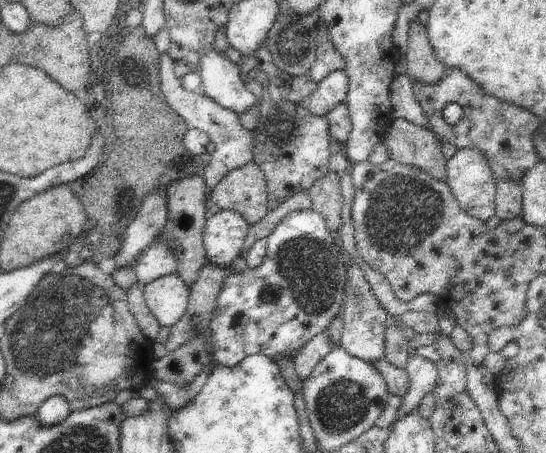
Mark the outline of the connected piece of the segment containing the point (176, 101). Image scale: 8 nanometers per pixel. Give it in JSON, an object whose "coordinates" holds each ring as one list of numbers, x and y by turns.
{"coordinates":[[165,52,160,60,161,88,159,96,162,108,172,108,187,124,189,129,204,131,209,140,216,144,214,153,211,155,209,165,206,165,202,173,205,184,205,197,209,200,214,187,229,173,237,168,242,168,253,161,255,152,258,151,258,142,255,144,255,132,246,130,239,121,239,116,231,110,225,109,215,100,195,91,187,91,182,87,180,79,174,72,173,60]]}

